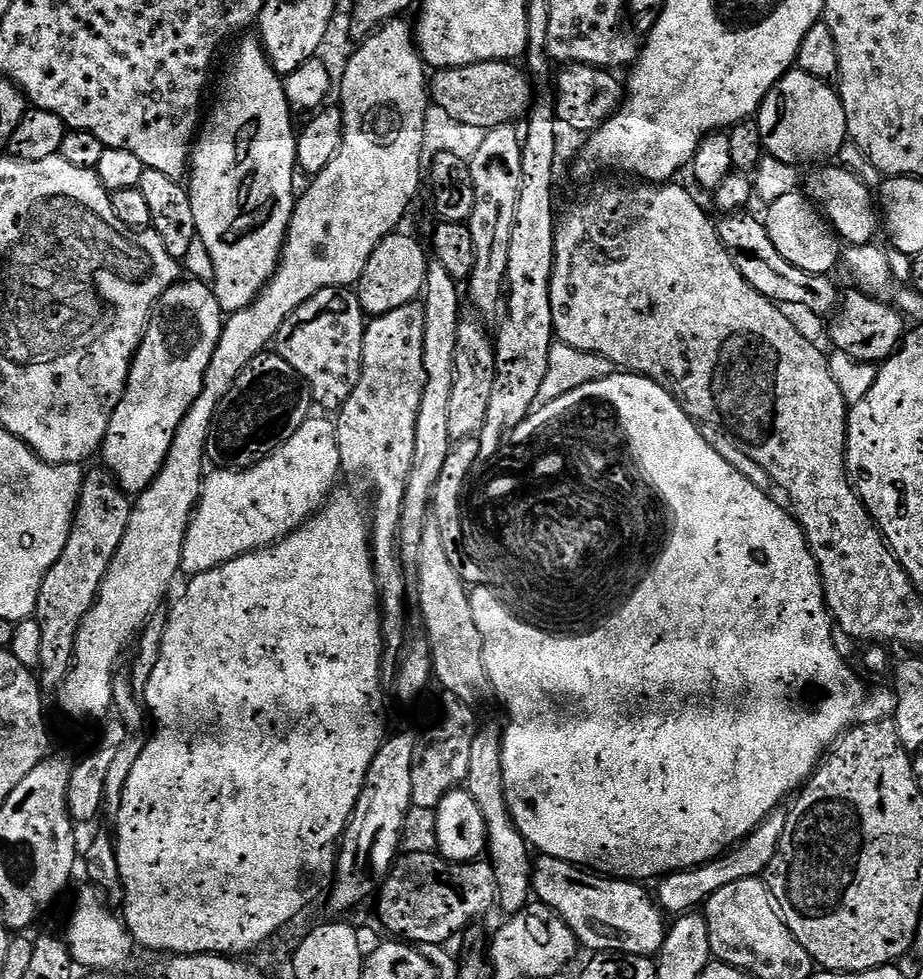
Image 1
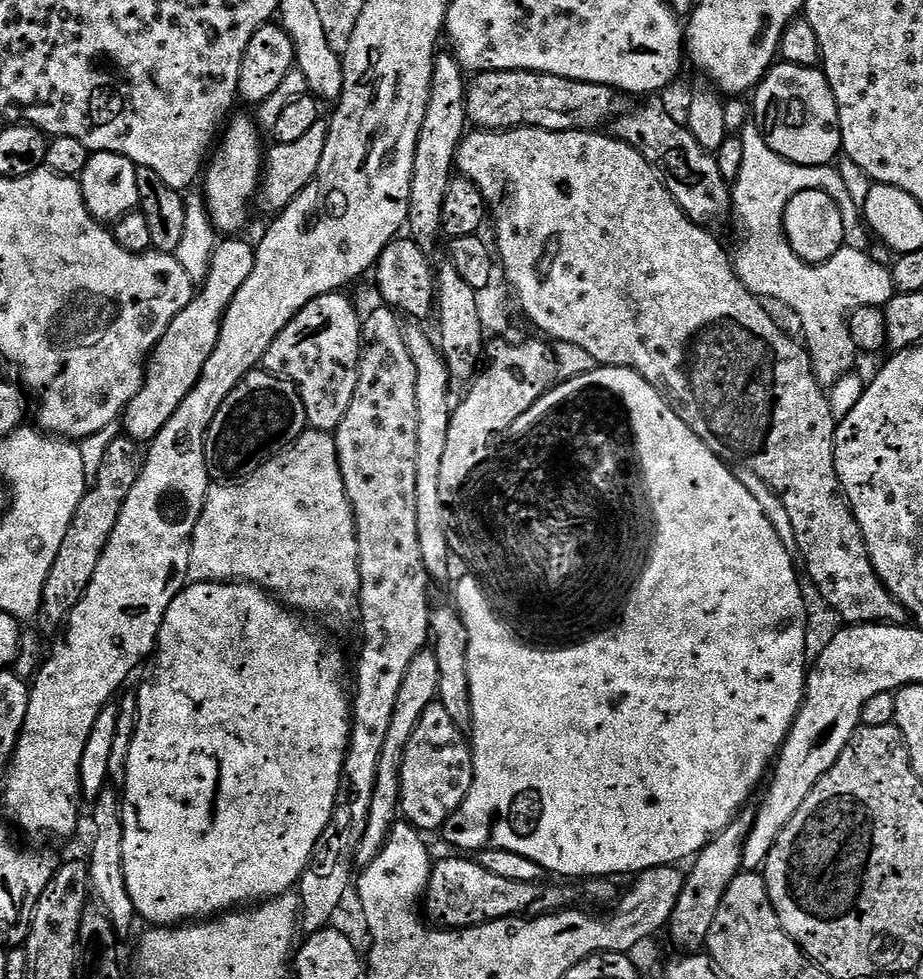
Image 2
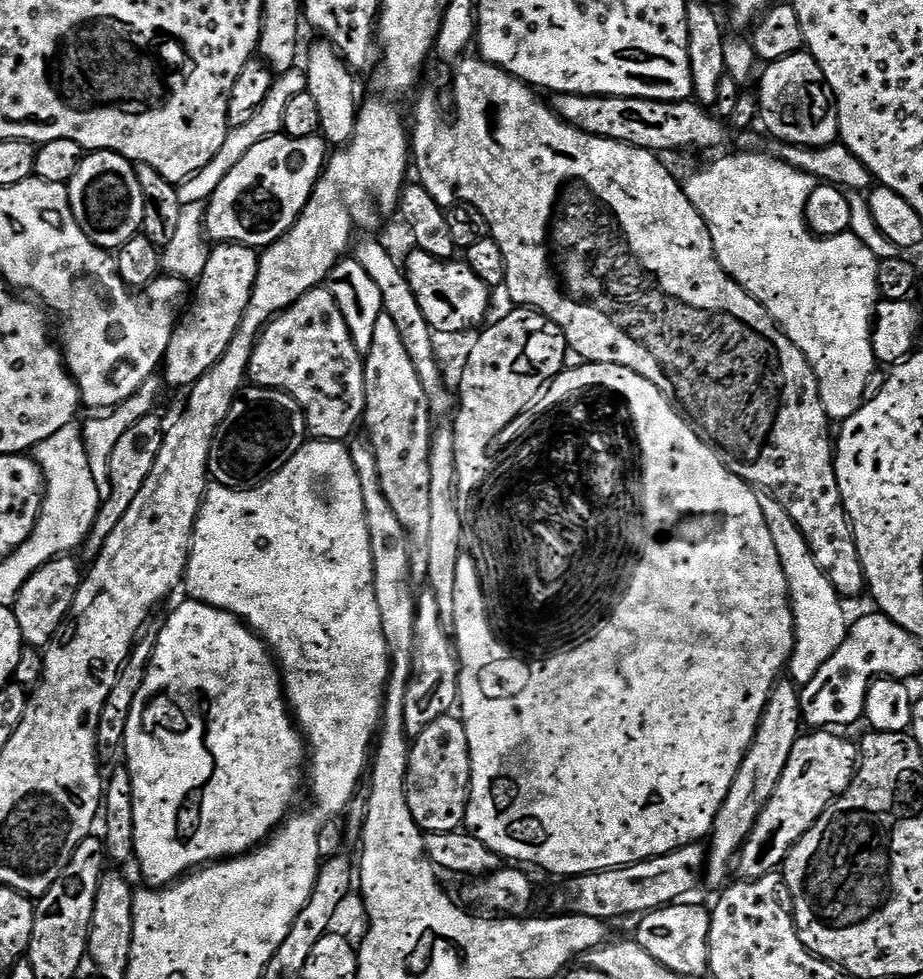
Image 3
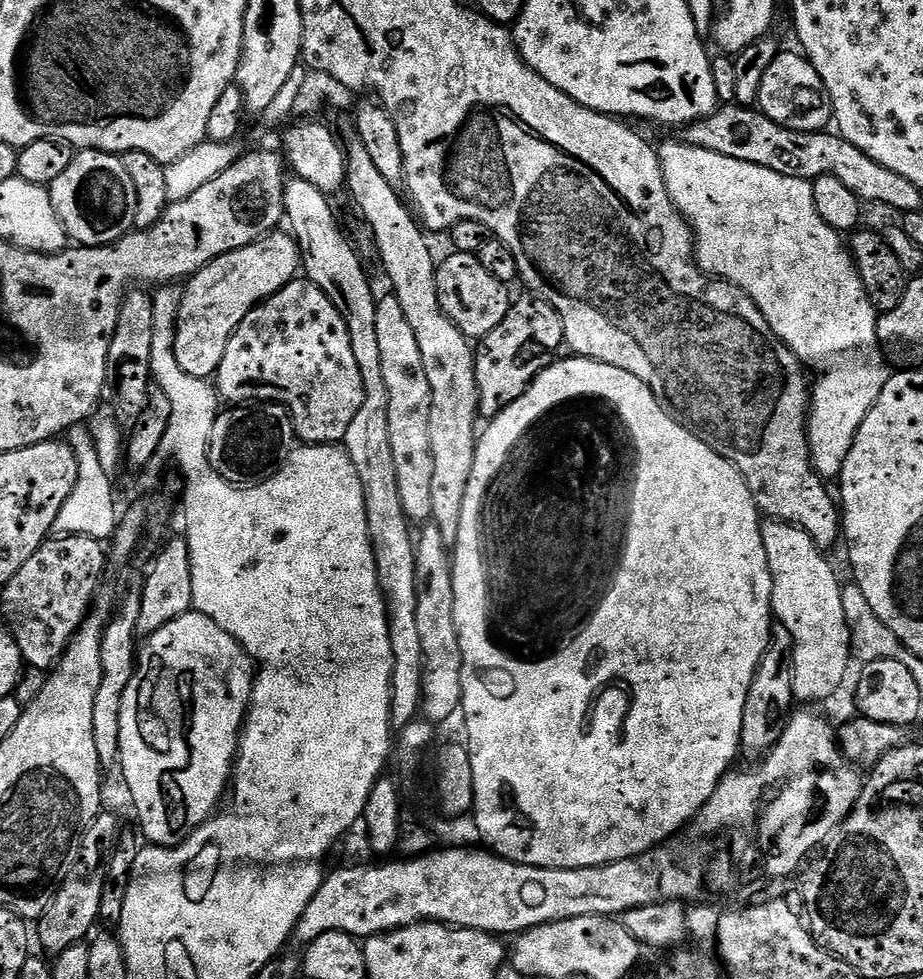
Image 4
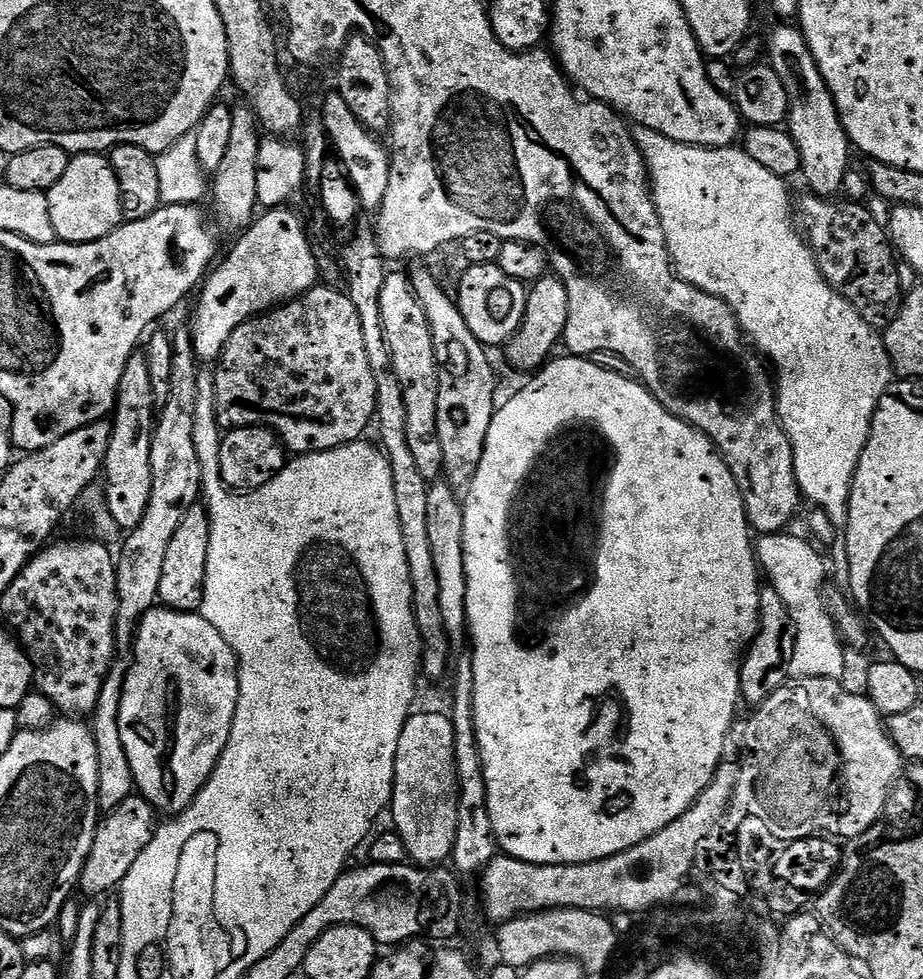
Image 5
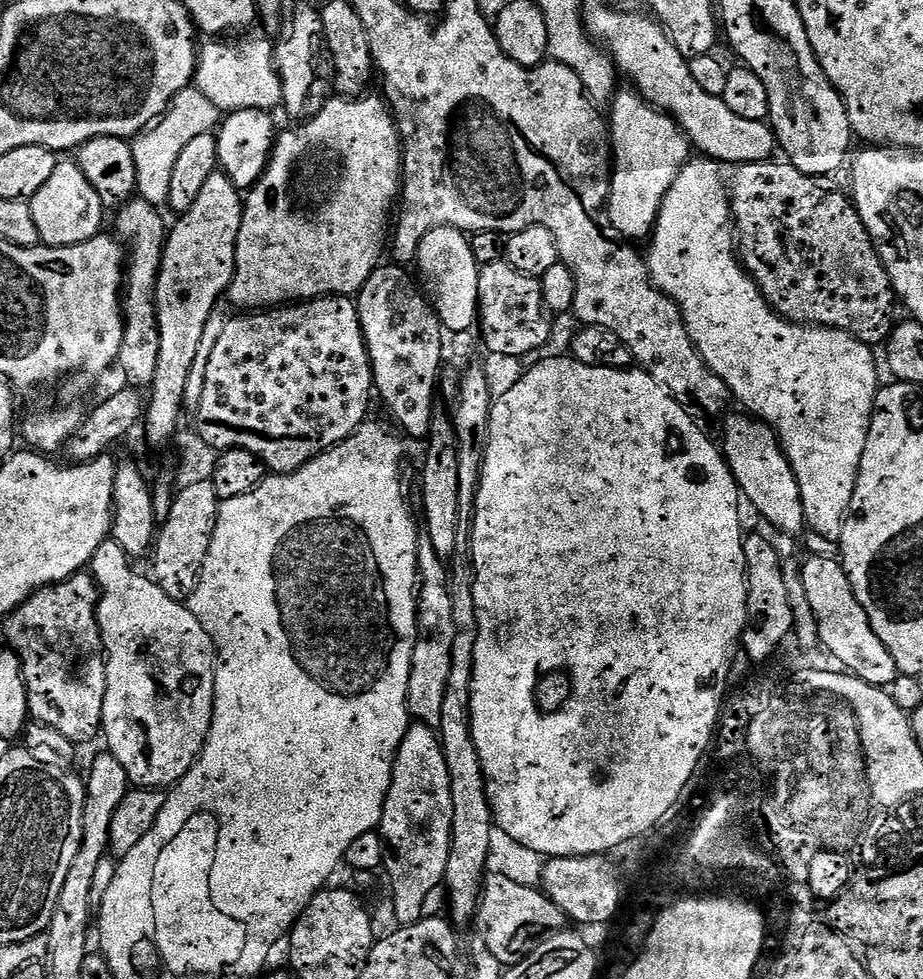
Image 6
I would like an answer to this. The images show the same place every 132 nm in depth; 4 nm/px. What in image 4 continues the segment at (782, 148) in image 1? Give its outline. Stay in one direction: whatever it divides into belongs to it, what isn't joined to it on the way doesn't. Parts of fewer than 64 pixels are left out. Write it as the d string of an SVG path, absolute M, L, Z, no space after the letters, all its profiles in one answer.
M781 51L773 65L766 70L758 92L757 109L772 122L795 132L825 131L833 121L832 104L825 84L818 77L806 56L801 53Z

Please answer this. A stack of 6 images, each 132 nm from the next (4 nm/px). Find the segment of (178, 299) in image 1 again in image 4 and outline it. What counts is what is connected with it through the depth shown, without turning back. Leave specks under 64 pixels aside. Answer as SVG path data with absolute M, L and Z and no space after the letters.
M284 230L272 232L250 246L242 246L238 250L222 254L217 260L211 260L202 271L183 285L184 297L177 318L177 338L174 341L174 354L177 355L178 365L194 379L207 380L215 377L222 362L222 354L226 354L226 346L242 318L246 318L246 314L250 314L250 310L260 301L270 299L274 293L282 291L290 281L297 279L301 268L301 245Z

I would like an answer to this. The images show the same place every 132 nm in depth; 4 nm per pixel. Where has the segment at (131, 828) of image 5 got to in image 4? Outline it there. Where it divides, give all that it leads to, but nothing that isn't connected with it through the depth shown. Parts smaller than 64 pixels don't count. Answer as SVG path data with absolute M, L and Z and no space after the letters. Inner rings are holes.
M101 811L96 821L84 831L78 845L76 865L68 868L68 876L60 883L58 894L52 904L45 910L38 921L40 927L40 944L51 954L65 952L67 948L89 939L88 931L97 927L100 919L102 886L106 882L106 870L113 850L118 846L122 823L114 813ZM80 852L80 857L79 856ZM88 936L88 937L87 937Z

